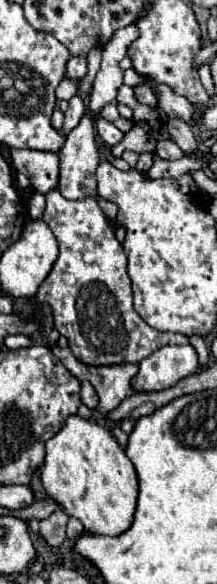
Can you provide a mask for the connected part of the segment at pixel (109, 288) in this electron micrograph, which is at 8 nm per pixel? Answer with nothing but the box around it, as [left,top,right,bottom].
[32,188,168,366]

